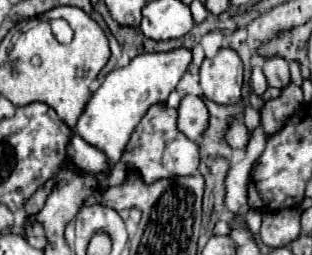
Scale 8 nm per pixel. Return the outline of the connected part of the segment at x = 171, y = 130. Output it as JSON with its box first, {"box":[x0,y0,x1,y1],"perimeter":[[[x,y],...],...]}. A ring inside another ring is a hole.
{"box":[112,104,200,184],"perimeter":[[[156,104],[146,112],[142,122],[132,132],[132,138],[124,150],[122,160],[112,168],[112,184],[122,184],[128,168],[136,168],[142,174],[144,182],[148,182],[148,184],[152,184],[160,178],[188,176],[188,174],[194,174],[198,170],[198,166],[200,166],[198,144],[188,140],[178,130],[176,116],[178,116],[178,110],[168,108],[166,104]],[[170,142],[172,142],[172,148],[170,148]]]}

